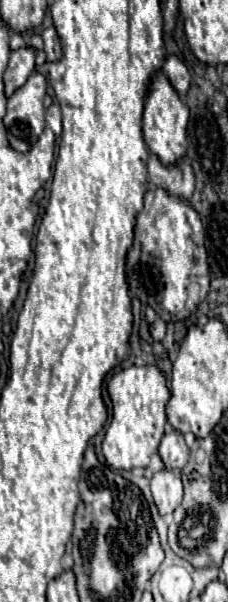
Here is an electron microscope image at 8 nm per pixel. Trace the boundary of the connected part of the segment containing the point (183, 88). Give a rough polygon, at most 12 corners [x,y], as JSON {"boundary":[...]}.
{"boundary":[[169,54],[161,72],[181,98],[189,88],[189,72],[183,60]]}

